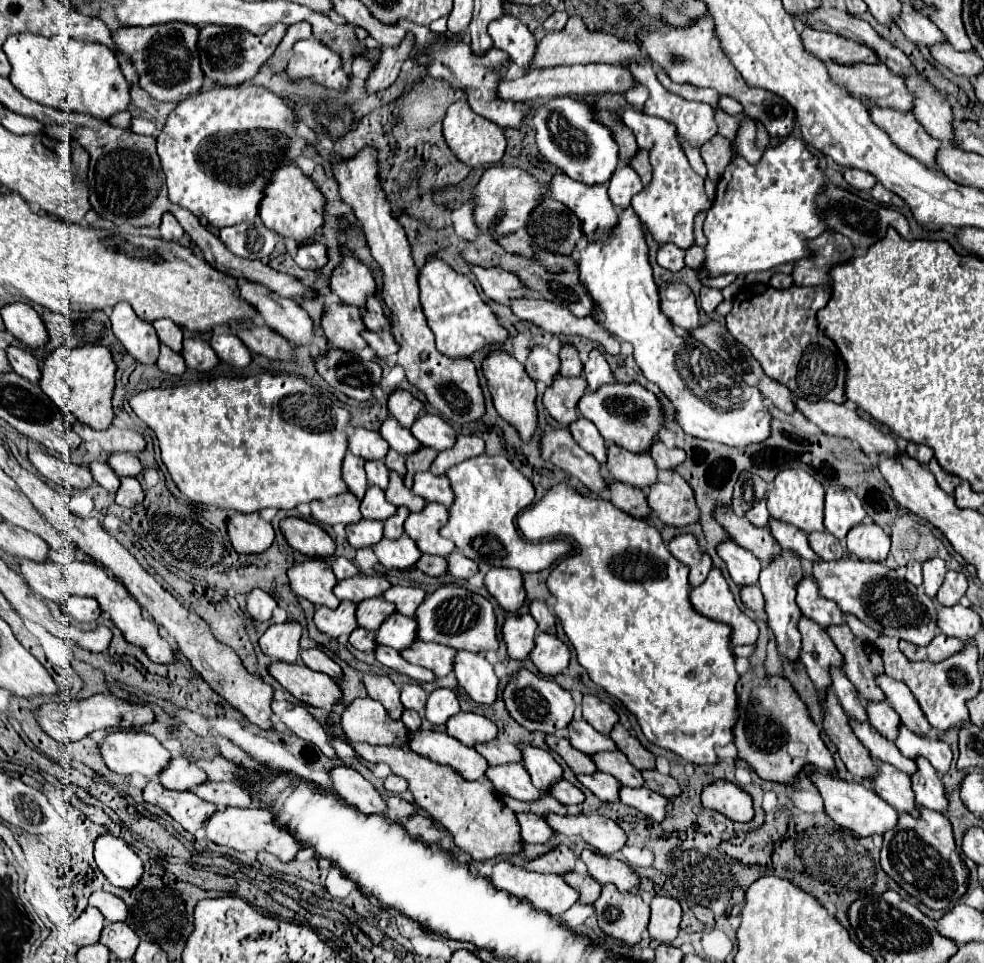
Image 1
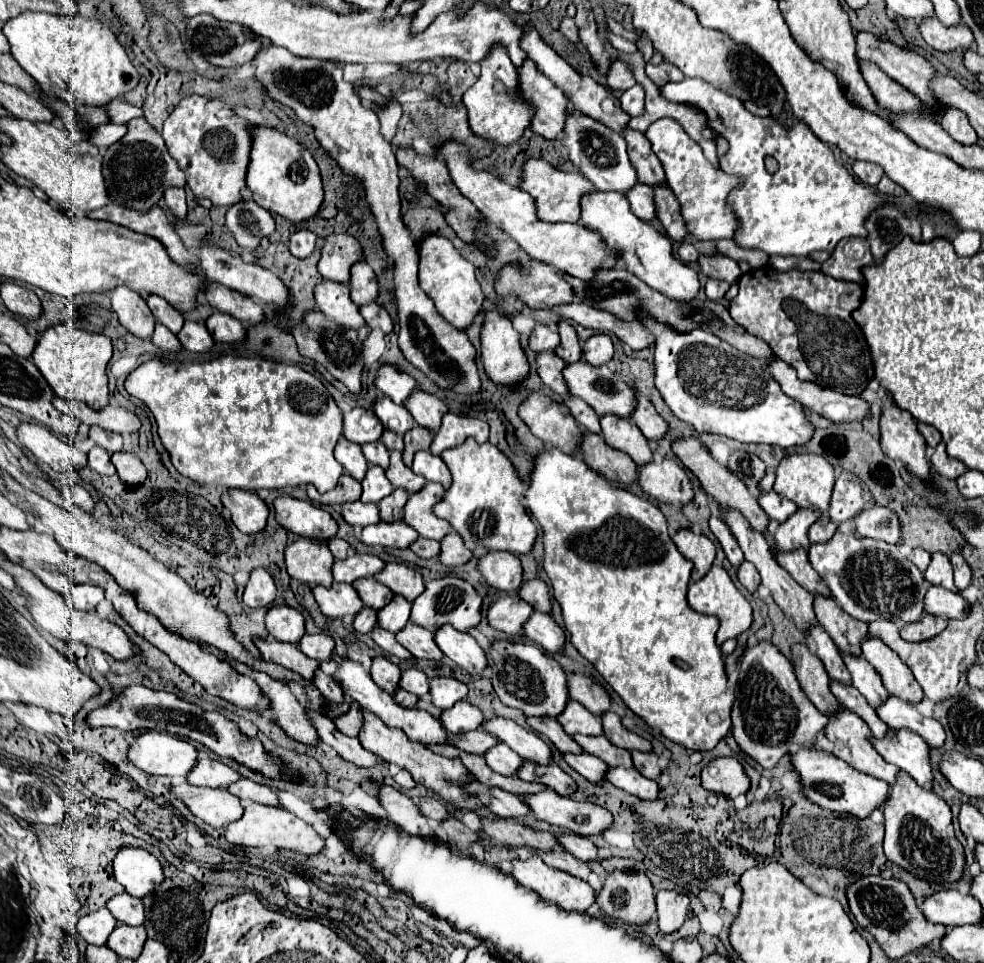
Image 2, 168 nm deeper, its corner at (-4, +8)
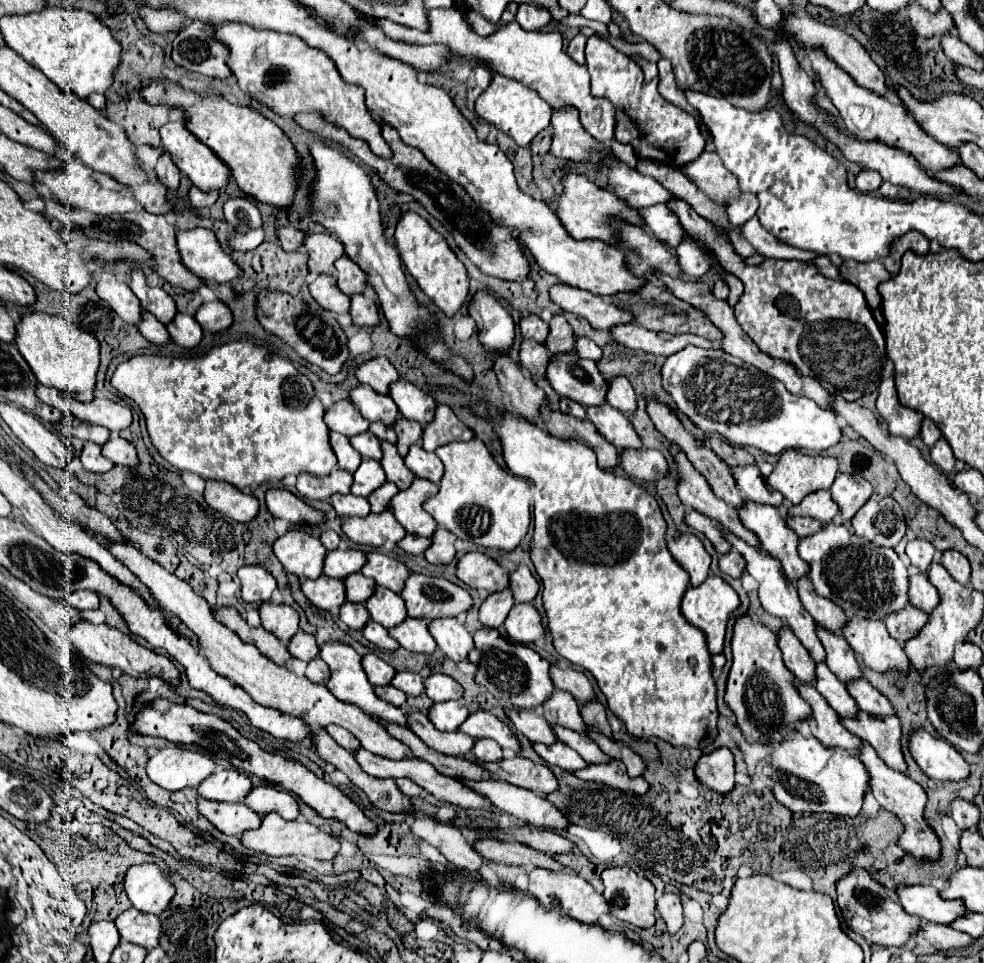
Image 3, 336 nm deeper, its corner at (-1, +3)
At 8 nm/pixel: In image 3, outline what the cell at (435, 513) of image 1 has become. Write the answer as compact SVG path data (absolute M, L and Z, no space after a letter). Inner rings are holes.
M416 478L412 482L412 488L402 490L394 496L390 510L396 516L396 520L406 528L408 534L416 534L416 536L424 536L430 538L436 532L436 520L432 520L432 516L428 516L428 512L424 512L422 504L432 498L438 492L438 486L430 480L422 480Z

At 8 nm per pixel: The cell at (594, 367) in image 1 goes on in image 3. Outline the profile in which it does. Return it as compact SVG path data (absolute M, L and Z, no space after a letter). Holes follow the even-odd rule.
M578 338L576 340L576 354L580 356L580 358L588 358L588 360L594 360L594 362L598 362L600 358L602 358L602 350L600 350L600 346L596 346L592 340L588 340L588 338Z

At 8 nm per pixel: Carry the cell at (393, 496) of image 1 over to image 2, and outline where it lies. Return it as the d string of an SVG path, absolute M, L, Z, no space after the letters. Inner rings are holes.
M391 451L391 463L387 467L387 477L393 483L393 487L401 487L407 493L417 493L425 485L425 479L421 475L415 475L401 461L401 453L399 451Z

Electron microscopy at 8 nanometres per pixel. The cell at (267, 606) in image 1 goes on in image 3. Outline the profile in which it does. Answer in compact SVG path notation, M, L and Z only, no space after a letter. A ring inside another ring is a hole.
M244 566L238 570L242 582L242 600L264 604L276 590L276 580L262 566Z

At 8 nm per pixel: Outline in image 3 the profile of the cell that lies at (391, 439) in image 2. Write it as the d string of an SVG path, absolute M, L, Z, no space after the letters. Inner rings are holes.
M372 424L370 426L370 432L378 438L378 440L386 440L386 442L390 442L390 444L396 444L396 434L394 434L394 430L392 428L384 428L384 424Z

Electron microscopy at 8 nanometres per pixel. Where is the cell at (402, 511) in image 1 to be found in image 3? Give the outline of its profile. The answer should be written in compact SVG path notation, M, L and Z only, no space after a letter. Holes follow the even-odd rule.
M386 482L384 488L378 488L378 492L372 492L372 496L368 496L368 502L372 506L372 512L374 514L384 512L390 506L390 502L392 502L392 498L396 494L398 494L398 488L392 482Z

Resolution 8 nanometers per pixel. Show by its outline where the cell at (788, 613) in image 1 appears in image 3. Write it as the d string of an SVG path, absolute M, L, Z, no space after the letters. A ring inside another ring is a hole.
M826 490L812 492L800 504L788 508L788 516L792 516L792 518L808 516L808 518L816 518L820 522L830 522L836 514L838 514L838 508L836 508L836 504L832 504L830 492L826 492Z

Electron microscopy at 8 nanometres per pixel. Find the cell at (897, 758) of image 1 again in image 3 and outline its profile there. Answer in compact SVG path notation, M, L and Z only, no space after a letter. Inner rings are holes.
M818 664L816 666L816 690L828 700L828 704L838 712L838 716L842 718L858 718L858 704L856 700L848 694L846 686L840 684L840 680L836 680L836 676L832 676L832 672L828 670L826 664Z

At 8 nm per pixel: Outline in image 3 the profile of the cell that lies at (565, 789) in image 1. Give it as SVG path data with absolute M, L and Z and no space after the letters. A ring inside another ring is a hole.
M524 756L504 758L500 764L480 764L484 766L494 778L504 780L508 784L532 790L536 794L550 794L558 790L558 780L554 772L544 764L534 764Z

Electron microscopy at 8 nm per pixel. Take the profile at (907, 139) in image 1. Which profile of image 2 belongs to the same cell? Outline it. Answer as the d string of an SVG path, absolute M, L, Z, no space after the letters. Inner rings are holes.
M859 59L861 75L867 81L871 93L875 95L879 107L885 107L891 113L901 113L901 111L921 111L919 99L911 95L903 85L895 83L889 75L885 75L875 63L865 63Z

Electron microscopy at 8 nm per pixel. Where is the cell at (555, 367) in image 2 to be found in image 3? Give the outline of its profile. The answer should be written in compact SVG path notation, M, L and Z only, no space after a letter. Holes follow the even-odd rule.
M522 342L520 346L520 364L534 376L546 376L546 368L550 364L550 352L544 344Z

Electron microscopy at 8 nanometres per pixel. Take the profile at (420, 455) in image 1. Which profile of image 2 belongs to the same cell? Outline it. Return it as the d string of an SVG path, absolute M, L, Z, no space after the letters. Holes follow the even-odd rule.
M415 425L411 431L407 431L405 435L405 451L403 451L403 463L407 467L411 467L413 463L413 455L421 449L429 449L431 447L431 441L433 441L433 433L427 431L425 427L419 427Z

